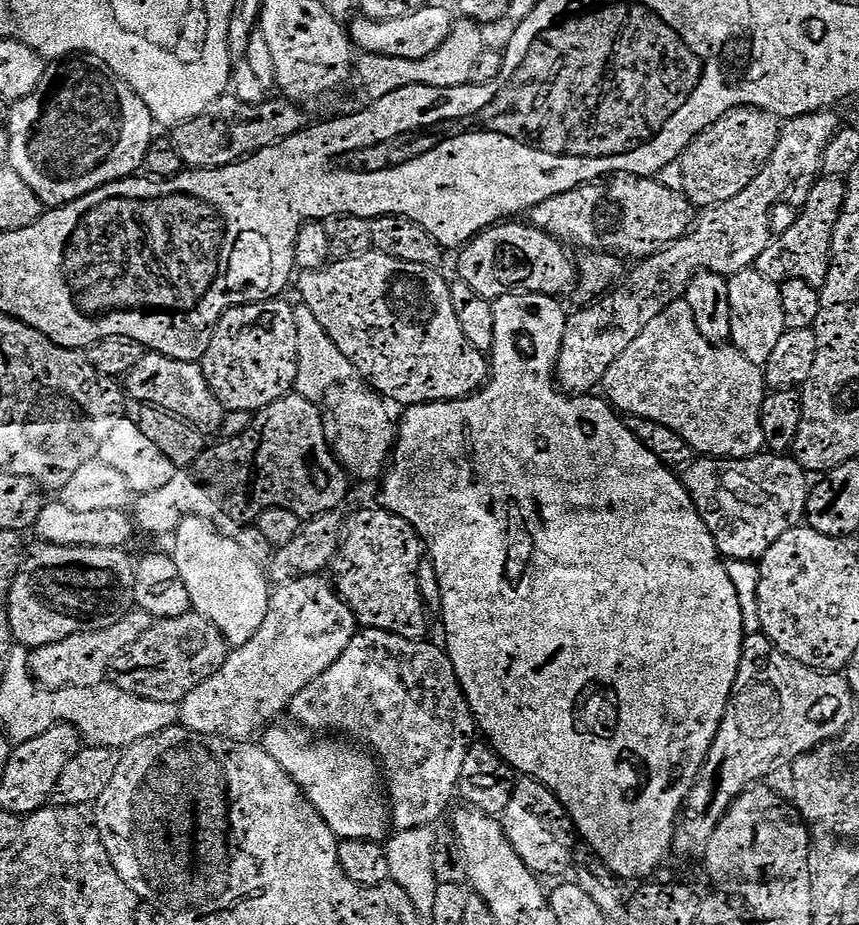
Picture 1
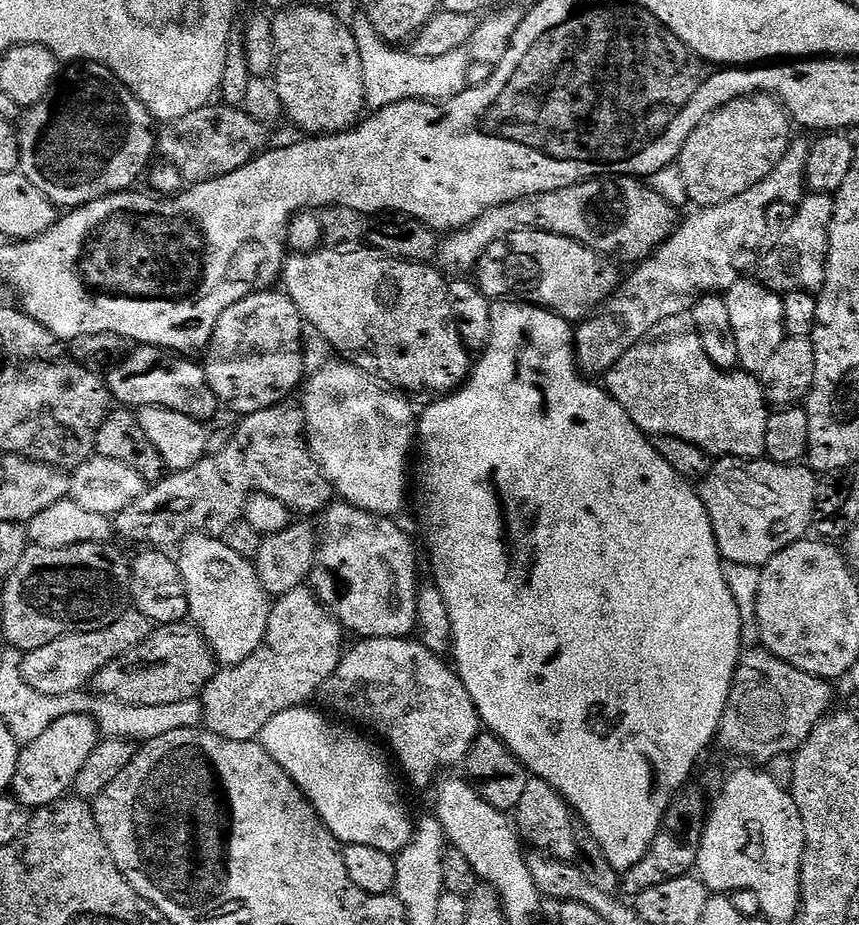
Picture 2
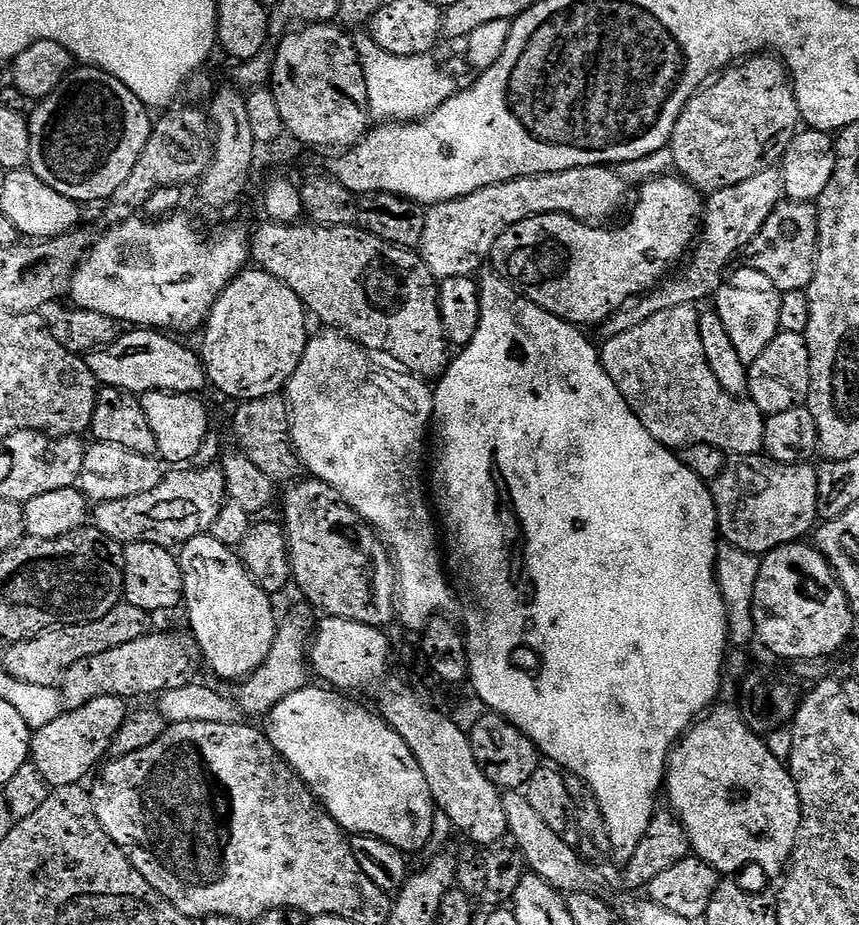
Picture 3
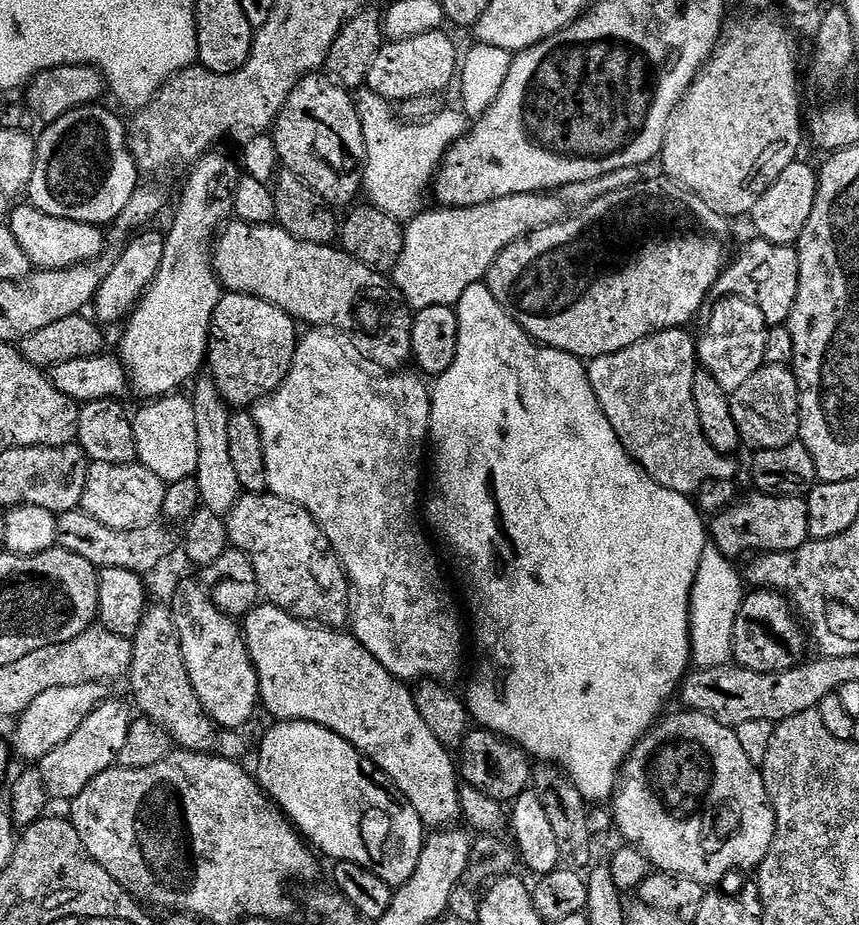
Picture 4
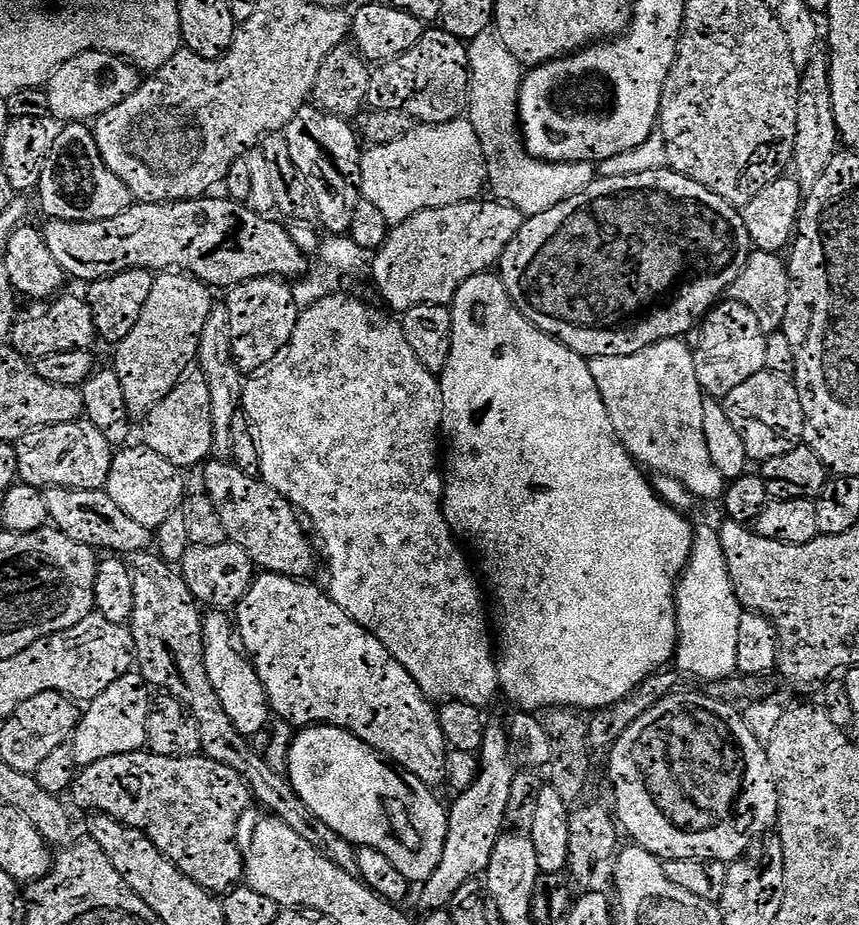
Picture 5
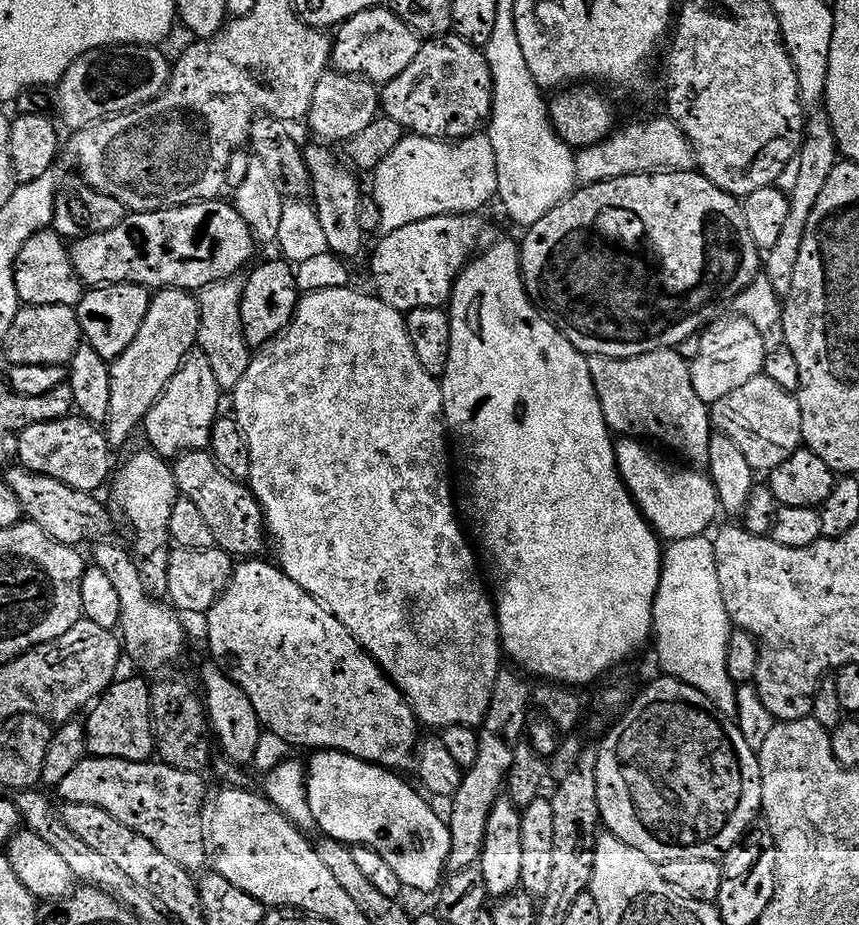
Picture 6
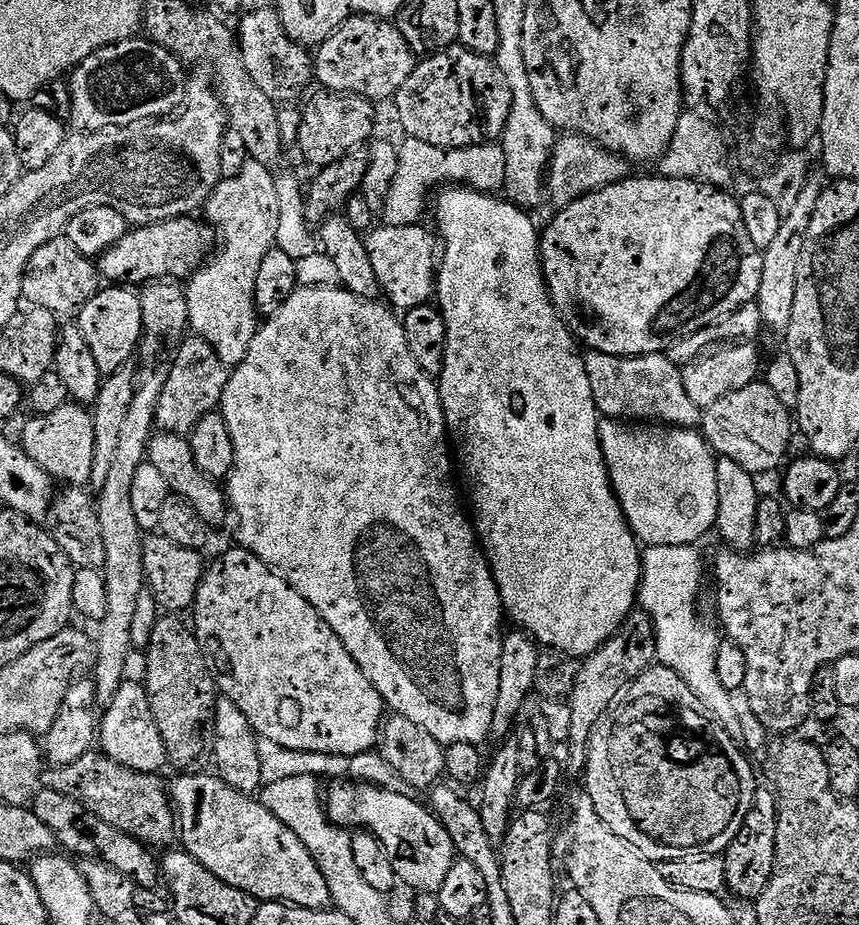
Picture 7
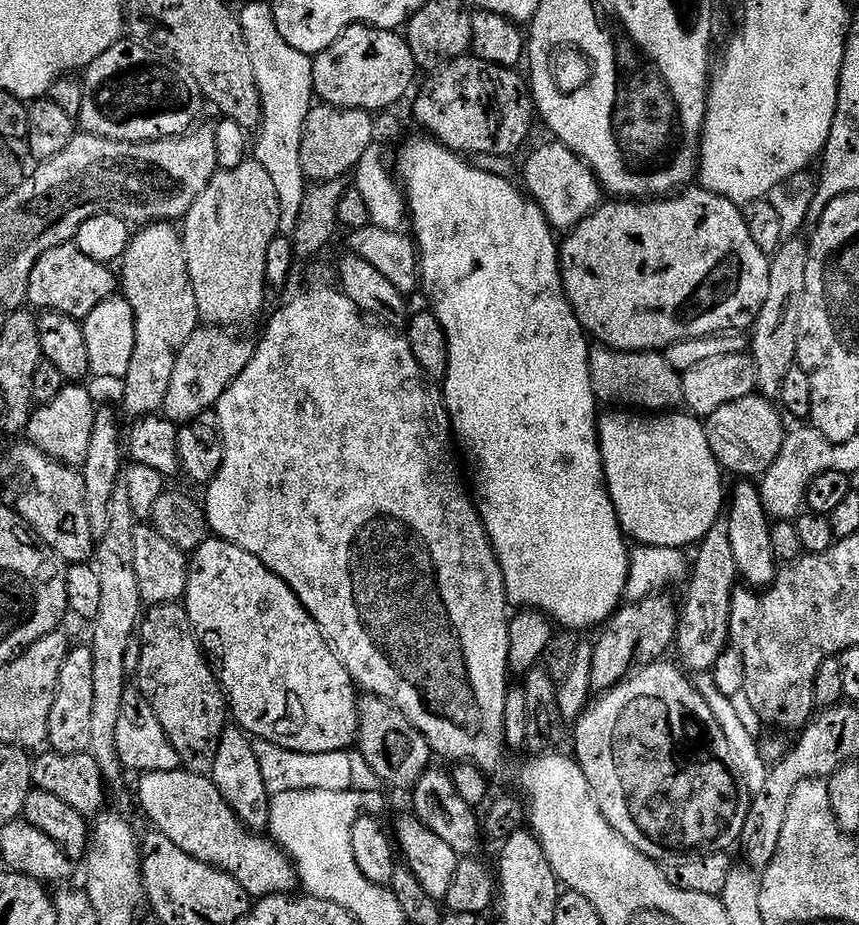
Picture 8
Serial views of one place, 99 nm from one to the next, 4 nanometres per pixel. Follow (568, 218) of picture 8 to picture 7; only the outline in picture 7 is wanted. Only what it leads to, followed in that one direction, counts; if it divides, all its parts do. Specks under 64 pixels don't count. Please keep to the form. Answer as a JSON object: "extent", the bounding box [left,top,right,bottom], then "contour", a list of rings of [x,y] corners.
{"extent":[546,134,630,206],"contour":[[[564,134],[559,137],[556,149],[552,152],[552,163],[546,177],[546,192],[556,206],[572,204],[586,194],[629,179],[628,168],[630,169],[629,161],[620,153],[612,152],[599,144],[597,140],[579,134]]]}

